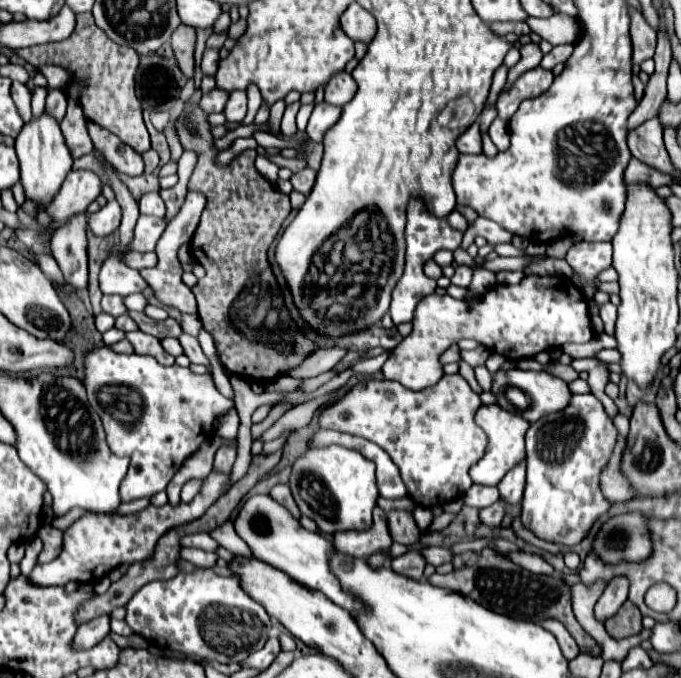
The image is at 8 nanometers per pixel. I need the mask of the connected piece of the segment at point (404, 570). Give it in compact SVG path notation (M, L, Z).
M413 549L413 551L407 551L405 555L401 557L395 557L391 559L391 569L401 573L401 575L407 575L411 579L421 579L423 577L423 569L425 569L425 557L421 555L419 549Z

